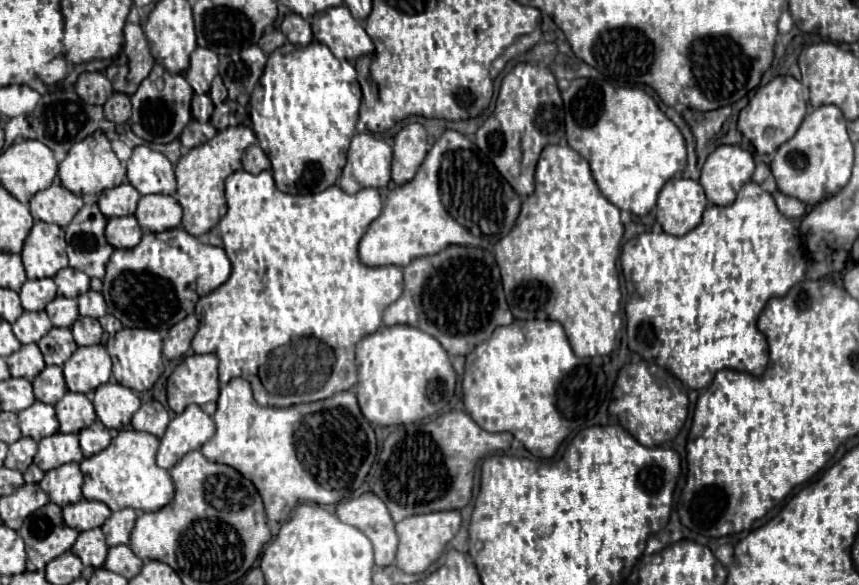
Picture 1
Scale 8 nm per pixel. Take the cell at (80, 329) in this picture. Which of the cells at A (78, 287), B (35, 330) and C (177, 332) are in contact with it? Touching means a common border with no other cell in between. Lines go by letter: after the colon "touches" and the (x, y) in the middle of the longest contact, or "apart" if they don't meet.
A: apart
B: apart
C: apart

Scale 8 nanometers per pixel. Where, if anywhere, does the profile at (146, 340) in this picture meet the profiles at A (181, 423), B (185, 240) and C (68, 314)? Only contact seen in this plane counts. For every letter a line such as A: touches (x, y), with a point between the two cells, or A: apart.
A: apart
B: touches (145, 327)
C: apart

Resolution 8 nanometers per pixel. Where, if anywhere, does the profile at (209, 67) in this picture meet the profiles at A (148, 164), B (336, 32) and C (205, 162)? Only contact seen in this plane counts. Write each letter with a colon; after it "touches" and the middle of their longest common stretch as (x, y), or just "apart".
A: apart
B: apart
C: apart

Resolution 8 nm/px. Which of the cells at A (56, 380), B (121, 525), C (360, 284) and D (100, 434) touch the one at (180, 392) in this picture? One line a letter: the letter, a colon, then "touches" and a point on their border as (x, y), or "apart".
A: apart
B: apart
C: touches (217, 361)
D: apart

